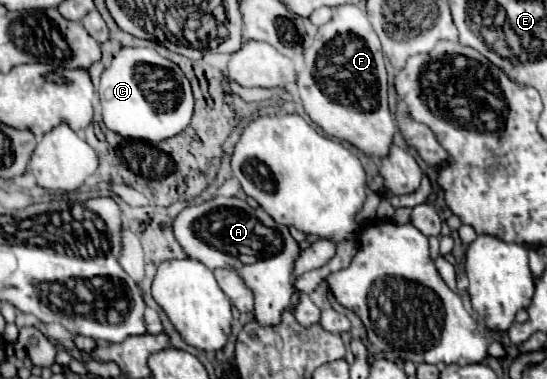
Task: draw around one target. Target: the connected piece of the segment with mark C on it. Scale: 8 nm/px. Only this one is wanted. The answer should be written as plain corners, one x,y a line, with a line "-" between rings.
122,48
100,76
104,124
124,138
160,142
180,134
192,118
194,96
182,70
152,48

